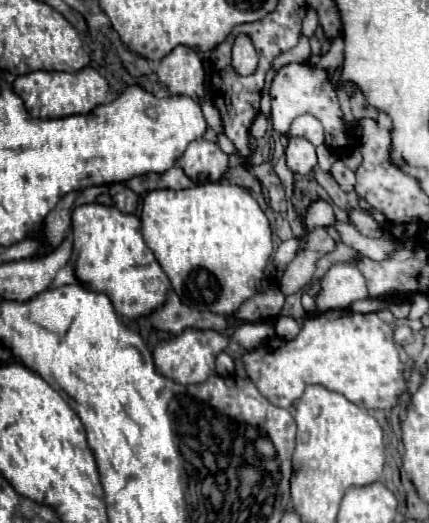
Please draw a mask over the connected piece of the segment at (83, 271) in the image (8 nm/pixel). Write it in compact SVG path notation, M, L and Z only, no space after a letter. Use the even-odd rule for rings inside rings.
M84 204L72 214L72 232L78 246L76 278L90 290L106 294L118 316L136 320L152 314L166 302L170 280L146 246L140 220L134 214L122 214L116 206Z

